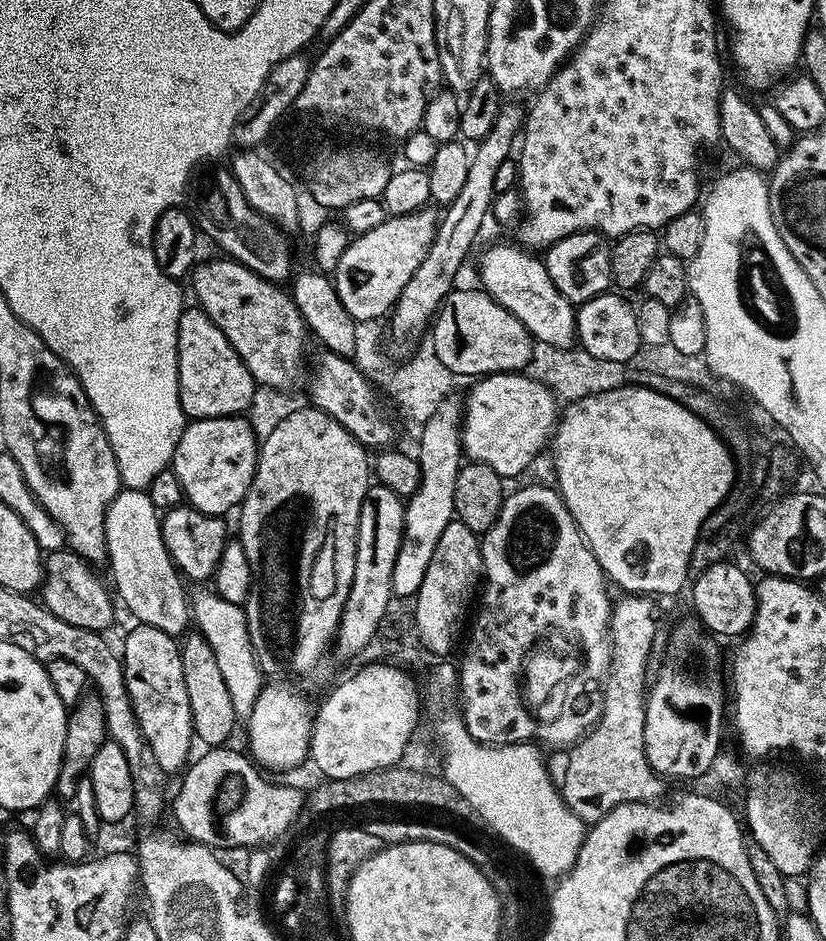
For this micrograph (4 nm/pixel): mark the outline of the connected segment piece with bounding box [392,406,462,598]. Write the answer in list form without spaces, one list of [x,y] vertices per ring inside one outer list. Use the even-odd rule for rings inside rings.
[[[441,406],[419,429],[420,452],[420,485],[415,494],[407,497],[404,505],[404,541],[398,550],[398,558],[394,562],[392,586],[397,597],[415,597],[422,586],[423,575],[437,549],[438,538],[455,515],[454,490],[455,479],[462,467],[462,445],[460,429],[462,412],[459,407]]]

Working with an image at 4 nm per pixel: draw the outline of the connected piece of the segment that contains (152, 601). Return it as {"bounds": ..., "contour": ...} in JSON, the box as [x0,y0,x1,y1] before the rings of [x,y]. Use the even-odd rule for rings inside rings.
{"bounds":[104,489,191,638],"contour":[[[121,489],[107,508],[104,527],[108,554],[106,562],[112,570],[115,593],[135,617],[134,620],[180,638],[191,625],[191,605],[182,584],[183,577],[166,550],[161,519],[159,509],[156,509],[145,489]]]}

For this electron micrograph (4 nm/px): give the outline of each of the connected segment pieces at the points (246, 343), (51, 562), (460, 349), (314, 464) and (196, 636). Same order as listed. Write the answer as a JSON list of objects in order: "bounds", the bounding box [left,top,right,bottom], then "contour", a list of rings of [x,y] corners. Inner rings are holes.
[{"bounds":[190,258,310,390],"contour":[[[220,258],[224,260],[208,260],[197,263],[190,273],[192,280],[192,292],[196,295],[195,303],[200,311],[206,313],[210,322],[226,334],[230,346],[242,358],[246,370],[250,370],[253,380],[257,385],[265,388],[278,388],[292,390],[297,387],[300,375],[304,372],[304,351],[308,348],[310,331],[305,324],[298,306],[291,295],[284,292],[279,283],[262,278],[254,270],[250,270],[245,264],[231,258]]]},{"bounds":[38,550,116,633],"contour":[[[71,550],[49,552],[43,557],[42,563],[44,565],[44,574],[42,583],[38,589],[38,596],[50,614],[54,614],[55,618],[60,618],[62,622],[70,622],[70,626],[82,626],[91,632],[103,633],[105,631],[104,628],[111,626],[112,619],[116,616],[116,608],[112,605],[114,596],[110,591],[109,585],[104,585],[103,582],[92,573],[95,572],[93,565],[89,564],[87,560],[83,560],[78,553]]]},{"bounds":[430,287,534,378],"contour":[[[479,287],[460,288],[448,293],[436,309],[430,324],[438,359],[456,378],[484,378],[493,372],[520,372],[533,363],[534,341],[531,334],[487,292]]]},{"bounds":[238,406,370,678],"contour":[[[305,406],[294,414],[283,418],[282,422],[271,430],[268,437],[258,444],[256,457],[256,473],[250,482],[250,490],[244,495],[243,504],[239,505],[240,533],[238,539],[244,548],[248,565],[252,567],[254,583],[242,607],[249,628],[249,642],[256,655],[256,664],[265,677],[292,678],[288,676],[312,676],[324,664],[324,655],[330,652],[334,644],[336,627],[340,624],[342,610],[346,606],[346,598],[350,594],[350,586],[354,582],[354,562],[356,561],[356,539],[358,538],[358,522],[362,514],[362,502],[370,487],[370,456],[364,445],[359,444],[330,414],[321,408]]]},{"bounds":[180,630,238,746],"contour":[[[192,630],[183,637],[180,644],[182,654],[182,674],[186,678],[186,698],[190,698],[190,714],[192,730],[197,741],[204,746],[224,746],[229,743],[232,731],[238,725],[233,699],[230,698],[229,687],[222,678],[214,650],[203,634]]]}]

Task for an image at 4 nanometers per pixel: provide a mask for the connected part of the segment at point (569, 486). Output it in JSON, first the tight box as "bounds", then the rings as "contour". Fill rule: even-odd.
{"bounds":[550,386,736,598],"contour":[[[623,386],[606,390],[604,393],[596,393],[593,396],[583,397],[569,403],[564,412],[559,413],[554,435],[550,440],[550,448],[554,453],[556,480],[555,487],[560,497],[566,502],[574,522],[580,527],[580,533],[588,543],[589,550],[598,558],[598,566],[604,572],[605,577],[613,585],[617,584],[625,593],[643,593],[646,596],[660,598],[660,596],[672,596],[675,592],[685,591],[689,583],[688,564],[691,562],[691,554],[696,543],[701,539],[700,527],[703,519],[718,508],[728,492],[733,489],[736,481],[736,465],[733,463],[733,456],[729,452],[723,440],[702,418],[691,413],[686,406],[680,404],[672,397],[662,392],[641,388],[637,386]]]}

